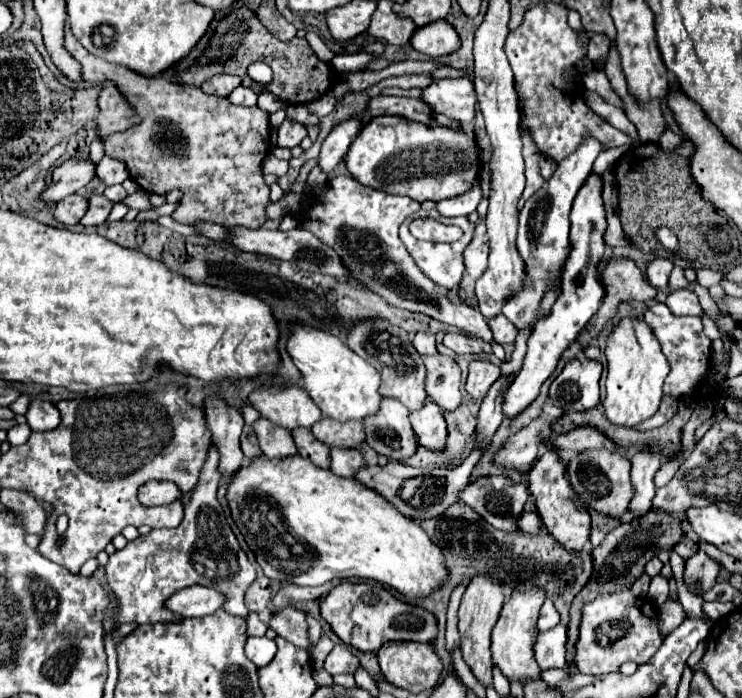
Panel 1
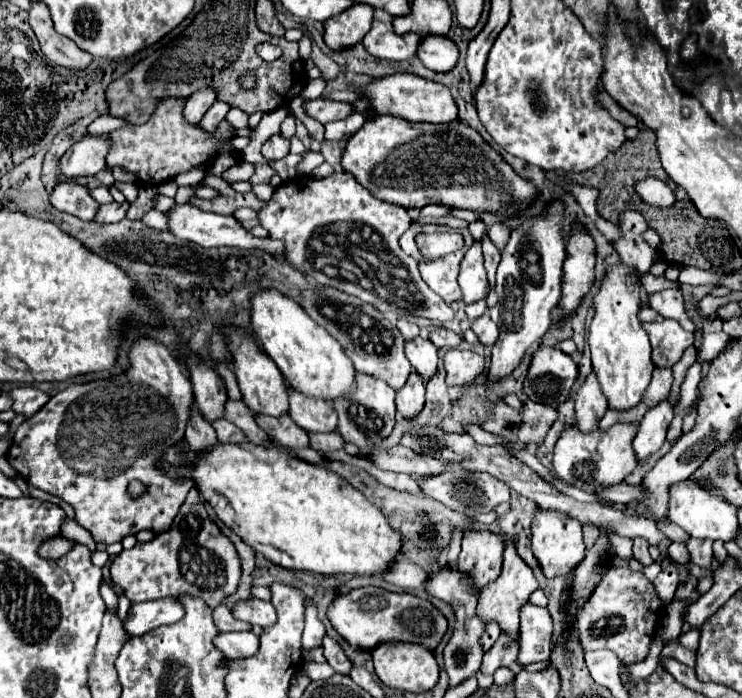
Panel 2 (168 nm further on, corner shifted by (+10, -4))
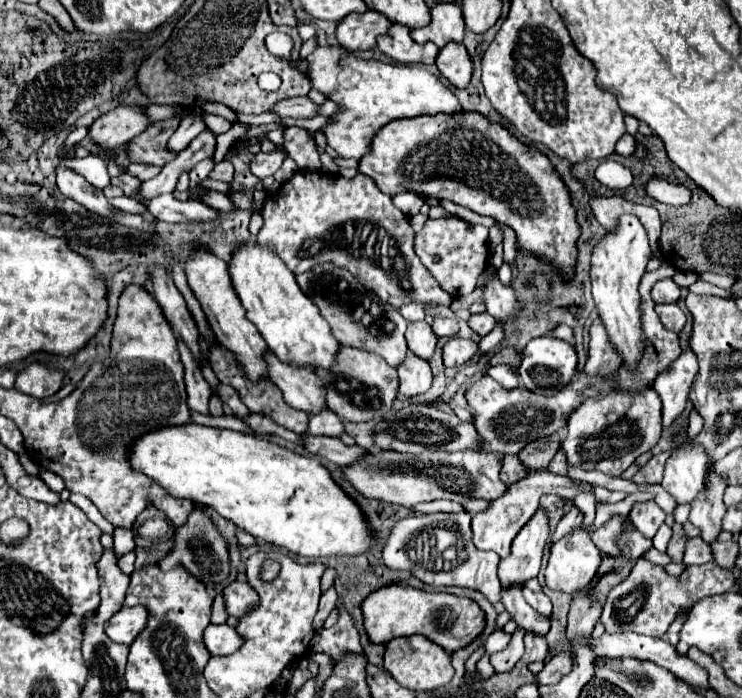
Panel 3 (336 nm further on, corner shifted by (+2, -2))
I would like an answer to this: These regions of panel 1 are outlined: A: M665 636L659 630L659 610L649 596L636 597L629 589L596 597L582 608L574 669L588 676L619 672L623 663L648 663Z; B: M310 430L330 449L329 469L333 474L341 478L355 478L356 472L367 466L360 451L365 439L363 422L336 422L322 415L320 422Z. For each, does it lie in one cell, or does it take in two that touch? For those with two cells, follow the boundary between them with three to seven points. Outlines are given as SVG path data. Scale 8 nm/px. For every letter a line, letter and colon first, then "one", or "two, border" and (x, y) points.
A: one
B: two, border (328, 447), (334, 445), (345, 448), (357, 447), (359, 449)

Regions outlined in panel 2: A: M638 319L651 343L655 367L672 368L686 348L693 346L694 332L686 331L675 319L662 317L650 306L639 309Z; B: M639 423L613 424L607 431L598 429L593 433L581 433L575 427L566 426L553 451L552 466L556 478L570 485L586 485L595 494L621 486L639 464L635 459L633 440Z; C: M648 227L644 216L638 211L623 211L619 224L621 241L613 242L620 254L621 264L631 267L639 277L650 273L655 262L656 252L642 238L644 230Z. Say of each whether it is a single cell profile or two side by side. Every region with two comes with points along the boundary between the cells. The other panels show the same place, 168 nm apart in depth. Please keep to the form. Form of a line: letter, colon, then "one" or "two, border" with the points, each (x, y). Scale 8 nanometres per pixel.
A: one
B: one
C: one

